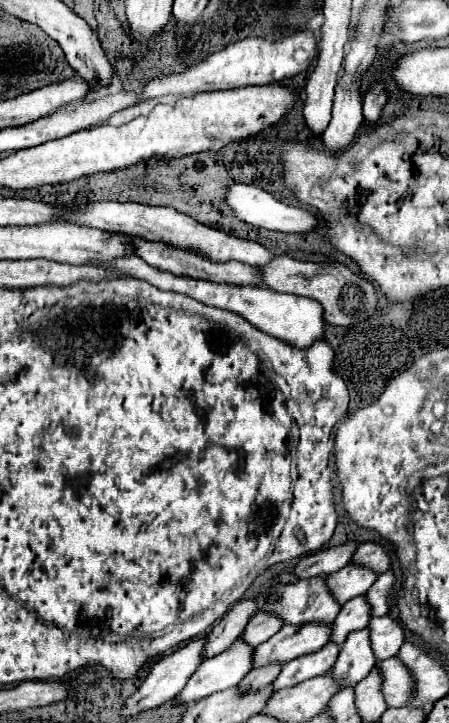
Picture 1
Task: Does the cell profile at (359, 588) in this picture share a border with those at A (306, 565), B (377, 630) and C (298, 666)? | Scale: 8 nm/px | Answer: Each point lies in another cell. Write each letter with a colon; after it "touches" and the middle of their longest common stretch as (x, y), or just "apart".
A: touches (337, 570)
B: apart
C: apart

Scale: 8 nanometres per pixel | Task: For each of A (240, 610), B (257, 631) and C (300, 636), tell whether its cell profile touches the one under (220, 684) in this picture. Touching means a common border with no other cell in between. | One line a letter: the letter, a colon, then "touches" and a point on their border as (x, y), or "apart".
A: touches (222, 651)
B: touches (245, 643)
C: touches (251, 659)

